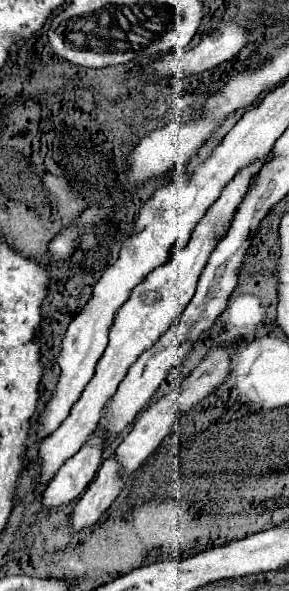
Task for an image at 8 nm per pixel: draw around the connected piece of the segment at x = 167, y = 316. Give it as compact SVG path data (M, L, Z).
M271 152L265 158L253 160L251 164L247 164L245 168L239 170L235 174L235 178L223 188L221 196L211 204L207 214L199 220L199 224L191 232L191 238L189 238L187 246L181 248L181 250L179 248L173 250L171 258L165 264L151 270L145 276L145 280L141 284L137 284L137 288L131 292L129 300L119 308L119 312L115 316L115 322L111 326L111 332L109 332L109 344L107 344L101 360L97 362L95 376L85 386L85 390L81 394L81 400L73 404L71 414L67 416L67 420L49 438L45 438L39 446L41 470L39 470L39 484L35 488L35 494L41 494L47 488L47 484L55 478L55 474L65 464L65 460L75 456L81 450L81 446L87 442L87 438L97 430L101 410L111 400L111 396L117 392L117 386L125 378L129 366L139 358L141 352L151 348L151 344L155 344L159 340L159 336L171 326L173 318L187 308L189 300L195 294L199 276L205 270L211 252L215 250L219 240L225 238L227 230L231 228L233 216L235 216L239 204L243 202L245 192L249 190L253 178L259 174L259 170L265 166L265 162L269 158L271 158Z

